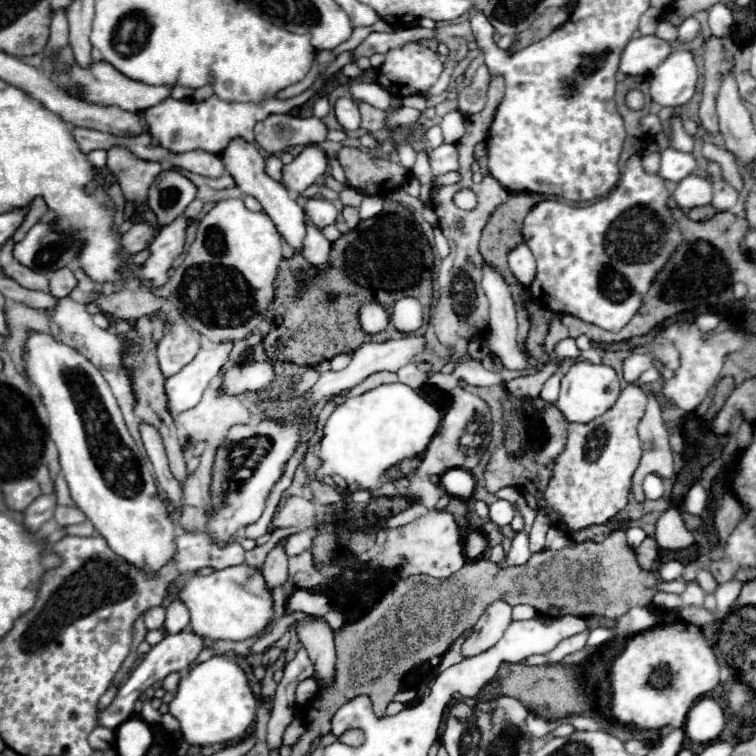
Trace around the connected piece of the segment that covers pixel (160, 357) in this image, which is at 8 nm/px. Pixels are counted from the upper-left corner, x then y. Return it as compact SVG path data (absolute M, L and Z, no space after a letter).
M177 321L157 343L157 361L163 375L171 377L179 373L187 363L193 361L199 347L199 335L183 321Z

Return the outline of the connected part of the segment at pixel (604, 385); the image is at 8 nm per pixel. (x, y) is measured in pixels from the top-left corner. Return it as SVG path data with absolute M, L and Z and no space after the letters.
M577 361L571 365L571 369L567 371L567 375L563 375L561 379L561 393L557 399L557 409L565 415L567 421L575 421L575 423L589 423L595 417L599 417L601 413L605 413L619 397L621 393L621 377L619 373L601 363L589 363L589 361Z

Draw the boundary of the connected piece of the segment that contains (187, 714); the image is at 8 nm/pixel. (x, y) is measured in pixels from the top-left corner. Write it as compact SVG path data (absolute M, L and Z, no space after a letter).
M221 655L189 669L179 683L175 699L169 703L169 713L179 721L183 739L189 745L237 745L245 739L247 729L257 721L257 701L249 689L245 671L231 659Z

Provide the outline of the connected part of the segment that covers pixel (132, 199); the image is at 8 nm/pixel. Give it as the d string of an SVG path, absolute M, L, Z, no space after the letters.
M113 147L109 149L107 167L113 169L125 199L135 207L147 207L147 191L161 173L161 163L145 161L123 147Z

